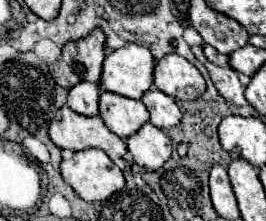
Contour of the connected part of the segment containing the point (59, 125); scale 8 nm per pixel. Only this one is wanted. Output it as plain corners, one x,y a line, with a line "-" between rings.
62,106
48,126
50,140
58,148
66,150
88,150
98,148
104,150
112,160
122,158
126,154
126,144
114,132
106,128
100,116
80,116
74,114
68,106

